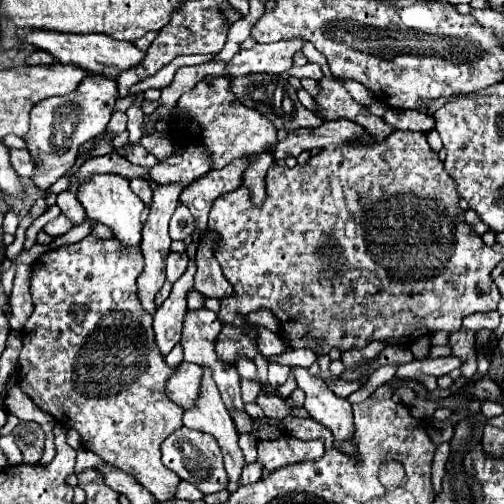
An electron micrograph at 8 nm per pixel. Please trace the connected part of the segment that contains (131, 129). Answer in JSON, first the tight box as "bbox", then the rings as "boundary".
{"bbox":[126,92,144,145],"boundary":[[[139,92],[136,94],[135,103],[130,106],[126,114],[128,116],[127,131],[129,132],[129,145],[135,145],[140,142],[142,135],[141,124],[143,123],[144,113],[141,109],[141,104],[144,100],[144,93]]]}

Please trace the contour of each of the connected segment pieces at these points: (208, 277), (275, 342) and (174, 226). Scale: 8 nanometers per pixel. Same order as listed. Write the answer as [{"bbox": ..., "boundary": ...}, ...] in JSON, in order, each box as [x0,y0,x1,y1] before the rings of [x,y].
[{"bbox":[194,231,232,299],"boundary":[[[208,231],[206,241],[196,251],[198,271],[194,275],[194,289],[206,297],[224,299],[224,297],[232,295],[232,285],[224,279],[224,273],[222,273],[216,257],[212,255],[212,239],[214,239],[214,235]]]},{"bbox":[256,327,286,357],"boundary":[[[256,327],[256,345],[260,349],[260,353],[264,357],[270,357],[270,355],[280,355],[286,351],[284,343],[280,341],[280,337],[272,331],[268,331],[266,327]]]},{"bbox":[170,201,196,241],"boundary":[[[178,201],[178,207],[170,219],[170,237],[186,241],[188,237],[194,235],[194,231],[196,231],[196,223],[194,223],[190,211],[184,207],[184,203]]]}]

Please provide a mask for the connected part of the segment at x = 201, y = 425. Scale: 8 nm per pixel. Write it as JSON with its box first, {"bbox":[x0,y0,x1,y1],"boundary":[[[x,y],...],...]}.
{"bbox":[184,369,244,493],"boundary":[[[204,369],[204,381],[202,381],[202,391],[200,391],[200,399],[198,399],[198,405],[190,411],[184,411],[184,425],[188,429],[196,429],[196,431],[204,431],[204,433],[210,433],[212,437],[216,437],[222,453],[224,453],[224,467],[226,467],[226,473],[228,473],[228,487],[226,491],[232,493],[240,487],[240,475],[242,475],[242,467],[244,467],[244,453],[242,449],[238,447],[238,433],[236,433],[236,427],[234,427],[234,421],[228,413],[228,409],[224,407],[222,399],[220,399],[220,393],[218,393],[218,387],[216,383],[212,381],[212,373],[208,369]]]}

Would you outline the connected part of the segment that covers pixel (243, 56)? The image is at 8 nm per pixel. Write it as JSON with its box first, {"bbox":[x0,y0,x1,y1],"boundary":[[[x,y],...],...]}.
{"bbox":[228,39,302,77],"boundary":[[[282,39],[276,43],[256,43],[252,49],[240,49],[228,63],[228,77],[250,73],[284,73],[292,67],[292,55],[300,51],[302,39]]]}

